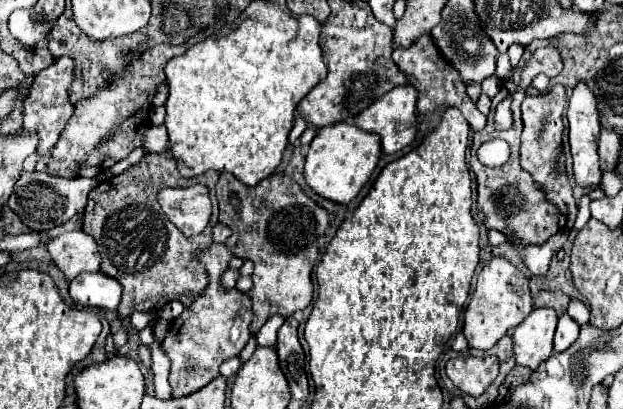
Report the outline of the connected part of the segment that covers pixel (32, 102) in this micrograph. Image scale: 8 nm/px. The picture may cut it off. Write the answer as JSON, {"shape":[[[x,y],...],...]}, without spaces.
{"shape":[[[58,58],[54,60],[52,66],[48,66],[46,70],[42,70],[28,94],[28,100],[24,102],[24,124],[18,130],[18,136],[24,134],[38,134],[40,144],[36,148],[38,156],[48,156],[48,152],[54,148],[54,144],[60,138],[60,132],[64,130],[66,122],[70,120],[74,106],[68,100],[68,90],[72,86],[72,78],[74,78],[74,62],[70,58]]]}

